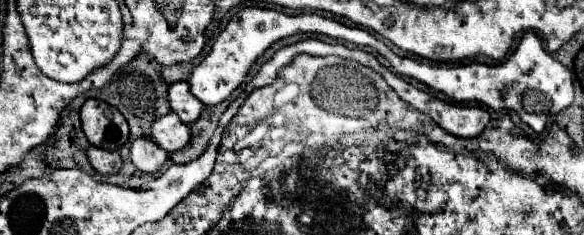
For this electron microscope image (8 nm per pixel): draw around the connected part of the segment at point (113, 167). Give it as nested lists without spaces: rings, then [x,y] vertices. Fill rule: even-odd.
[[[89,145],[87,157],[89,157],[89,163],[93,165],[93,169],[99,171],[101,175],[117,173],[121,169],[121,157],[117,151],[101,151],[101,149]]]

